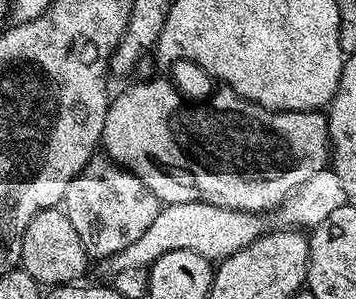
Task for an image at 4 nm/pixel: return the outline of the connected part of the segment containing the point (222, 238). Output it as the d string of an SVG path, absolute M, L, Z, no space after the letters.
M171 202L159 209L156 220L136 244L130 244L124 248L124 252L114 253L113 256L103 259L102 266L108 272L107 275L119 274L125 269L149 268L153 262L160 260L164 252L196 252L200 256L211 260L221 260L232 256L232 252L240 252L240 248L248 248L252 240L267 233L267 215L265 213L253 214L247 210L233 210L232 208L220 208L216 204L204 204L203 202L189 202L188 204L176 204Z

